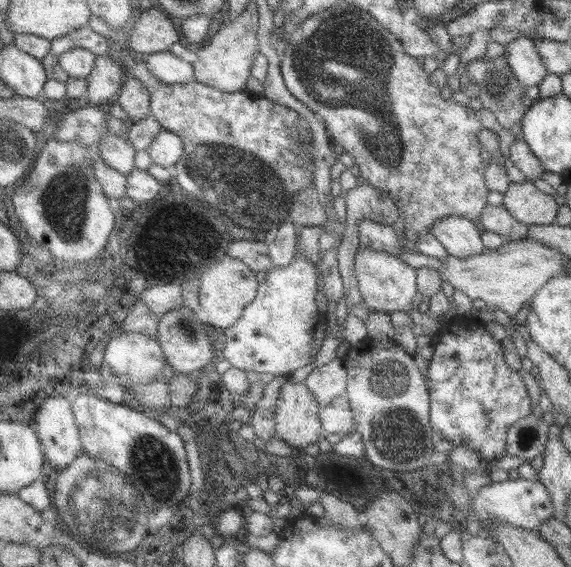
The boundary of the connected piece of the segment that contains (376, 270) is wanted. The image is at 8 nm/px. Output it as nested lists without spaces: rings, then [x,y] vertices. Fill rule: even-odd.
[[[369,248],[356,251],[356,279],[366,306],[375,312],[393,314],[407,312],[418,292],[418,270],[407,265],[397,256]]]

